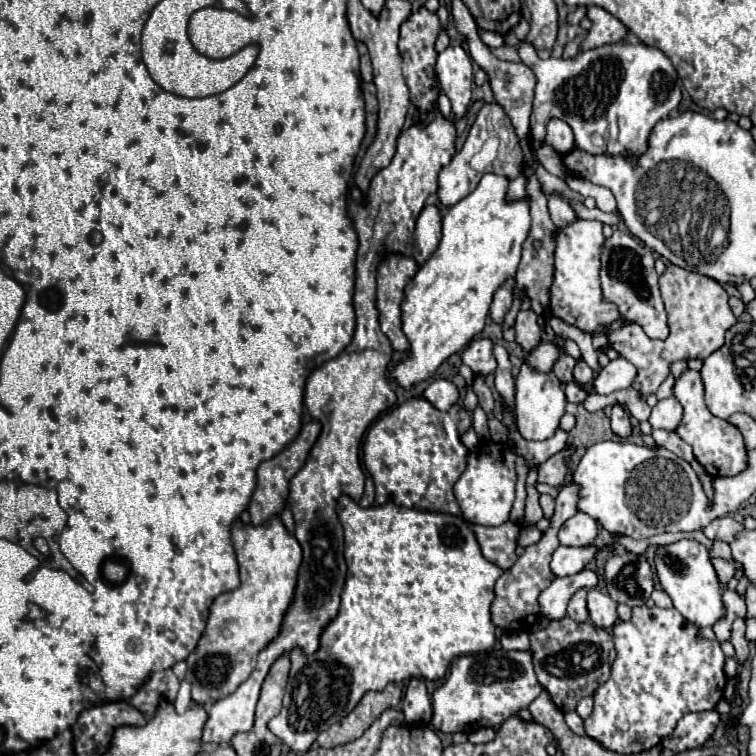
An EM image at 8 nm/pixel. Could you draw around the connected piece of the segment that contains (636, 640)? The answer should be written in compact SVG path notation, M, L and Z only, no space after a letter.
M634 607L630 621L612 629L616 659L610 679L594 693L594 711L584 721L586 733L616 753L640 753L666 739L686 713L714 709L724 695L724 653L718 641L698 635L700 629L676 609Z

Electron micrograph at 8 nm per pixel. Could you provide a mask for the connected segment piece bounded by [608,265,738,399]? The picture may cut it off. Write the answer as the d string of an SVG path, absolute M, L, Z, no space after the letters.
M668 265L666 273L660 277L660 291L668 315L668 337L664 341L650 339L640 325L622 325L620 329L608 335L610 347L618 351L620 357L630 361L636 367L636 379L632 387L640 393L642 399L656 393L662 381L670 375L670 365L674 361L688 359L706 359L710 353L724 345L724 333L738 319L728 307L728 293L720 287L718 281L686 271L676 265Z

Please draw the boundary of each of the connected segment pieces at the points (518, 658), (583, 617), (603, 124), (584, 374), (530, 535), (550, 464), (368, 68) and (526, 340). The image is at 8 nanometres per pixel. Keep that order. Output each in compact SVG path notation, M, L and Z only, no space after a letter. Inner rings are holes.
M490 649L476 655L464 655L452 663L444 685L432 693L432 725L444 733L474 733L482 727L498 729L508 717L526 709L542 689L534 673L532 651Z
M578 591L566 609L566 615L572 617L576 623L586 623L588 621L588 609L586 609L586 591Z
M612 43L602 45L596 49L582 51L582 55L574 59L542 59L536 61L536 65L530 65L530 69L536 75L536 97L532 107L532 125L544 125L550 117L566 119L566 123L572 127L576 145L592 155L600 153L600 147L594 145L592 137L600 135L604 139L604 153L608 155L640 155L646 151L648 135L652 127L666 119L672 109L680 103L680 87L678 87L678 73L672 67L672 61L656 47L650 47L646 43ZM658 73L658 81L654 77Z
M578 359L578 361L576 361L576 367L574 367L574 379L576 379L580 385L588 385L588 383L594 379L594 371L592 371L582 359Z
M524 524L519 533L518 545L526 548L537 543L542 537L542 532L535 526Z
M566 445L560 453L552 455L548 461L544 461L544 465L538 467L538 483L548 483L548 485L556 485L560 487L564 483L566 471L568 471L568 463L566 459L576 451L574 445Z
M362 51L362 55L360 55L360 77L362 77L362 81L372 81L372 63L370 63L370 57L366 51Z
M532 309L528 311L520 311L518 319L516 319L516 343L530 351L540 343L540 327L536 323L536 313L532 313Z

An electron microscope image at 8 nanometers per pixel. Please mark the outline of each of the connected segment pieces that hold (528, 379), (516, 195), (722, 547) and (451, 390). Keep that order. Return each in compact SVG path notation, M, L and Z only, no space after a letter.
M524 363L516 377L516 423L518 431L526 441L544 441L558 429L560 417L564 415L566 395L558 377L550 373L540 373L532 365Z
M522 175L510 181L510 189L508 189L508 199L522 199L526 195L526 185L528 185L528 177Z
M714 541L712 543L712 549L708 551L710 557L722 557L726 561L732 561L732 555L730 555L730 545L724 543L724 541Z
M436 379L426 387L422 397L426 397L438 411L448 411L458 401L458 389L446 379Z

